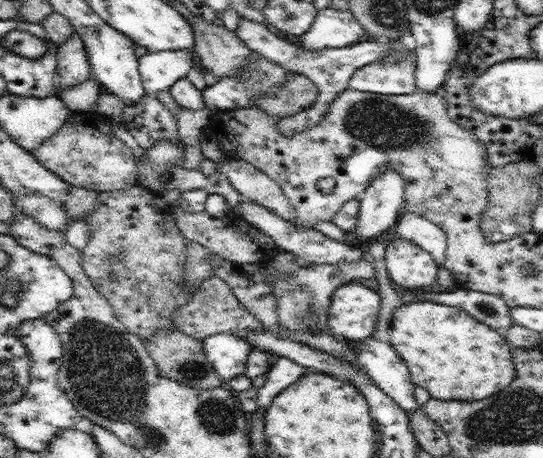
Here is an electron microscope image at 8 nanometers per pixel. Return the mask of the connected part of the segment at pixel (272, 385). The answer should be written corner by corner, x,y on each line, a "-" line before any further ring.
278,357
276,363
267,372
268,378
258,390
258,410
264,412
272,405
274,398
290,384
294,384
300,376
306,376
304,366
286,357

